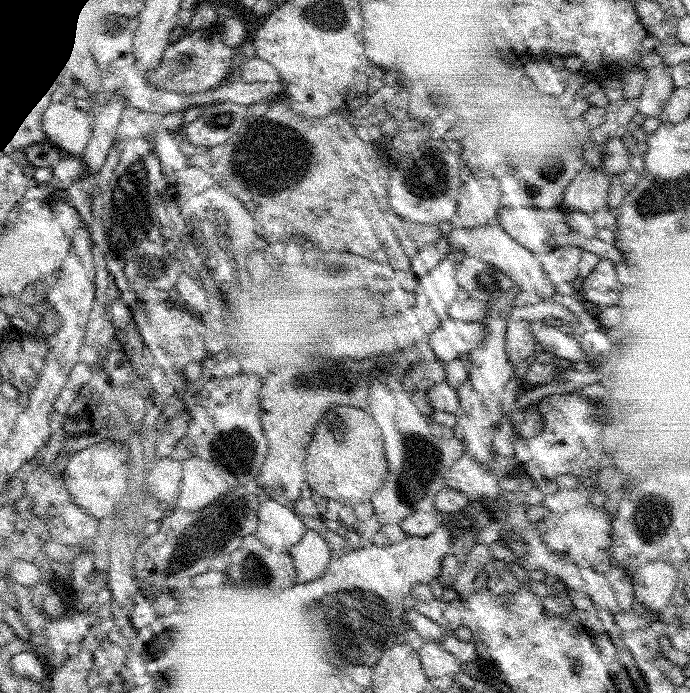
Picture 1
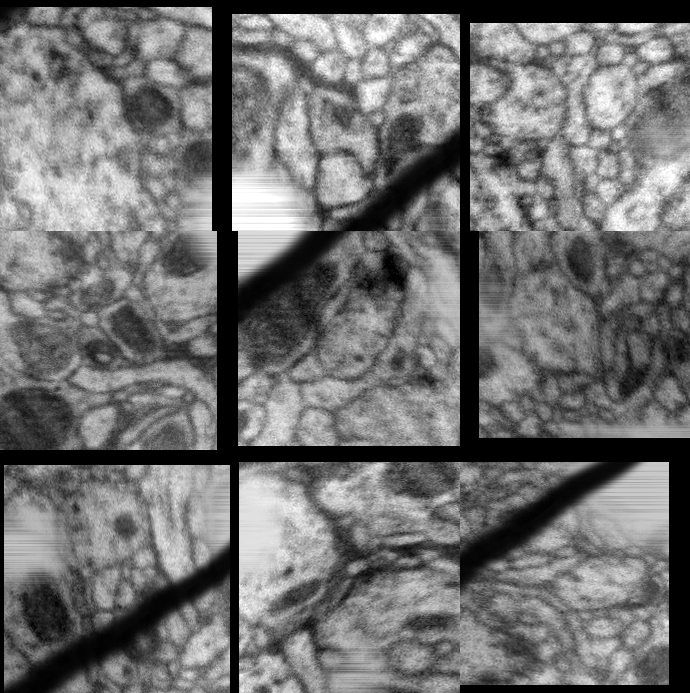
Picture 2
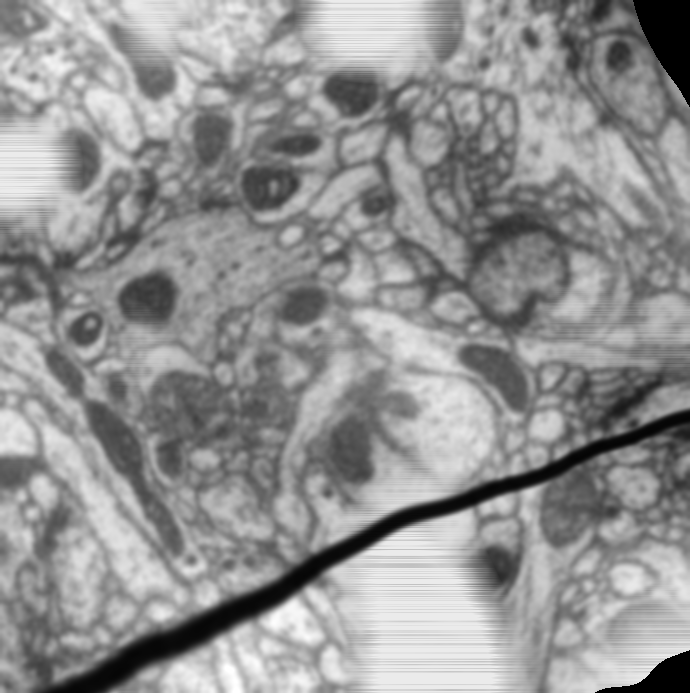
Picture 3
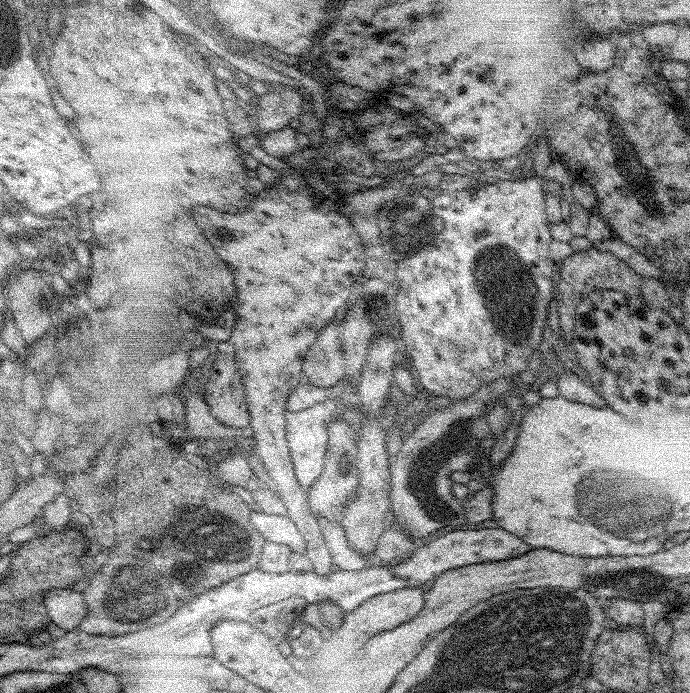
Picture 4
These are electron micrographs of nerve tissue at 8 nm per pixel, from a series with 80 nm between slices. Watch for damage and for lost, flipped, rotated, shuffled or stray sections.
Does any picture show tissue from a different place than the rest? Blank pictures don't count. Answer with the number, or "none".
4

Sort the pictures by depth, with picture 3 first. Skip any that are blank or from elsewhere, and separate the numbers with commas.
3, 1, 2

